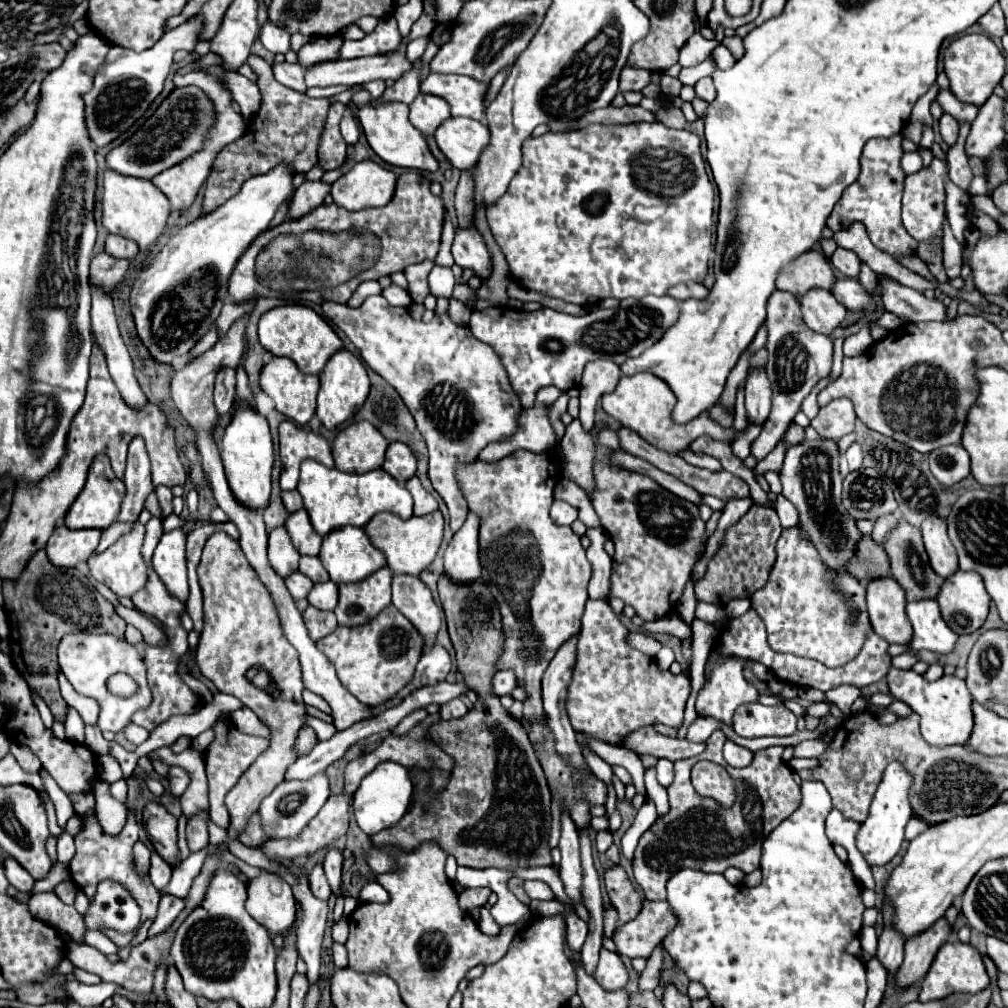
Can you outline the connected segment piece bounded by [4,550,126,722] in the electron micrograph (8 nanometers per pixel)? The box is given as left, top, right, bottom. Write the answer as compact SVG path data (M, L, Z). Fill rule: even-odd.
M38 552L20 580L4 582L4 610L10 622L12 662L26 680L28 688L36 692L52 710L54 718L64 722L68 704L60 696L58 688L58 656L56 648L64 634L100 628L104 634L116 638L124 636L126 622L116 614L114 606L90 584L90 580L78 568L58 568L46 558L46 552Z

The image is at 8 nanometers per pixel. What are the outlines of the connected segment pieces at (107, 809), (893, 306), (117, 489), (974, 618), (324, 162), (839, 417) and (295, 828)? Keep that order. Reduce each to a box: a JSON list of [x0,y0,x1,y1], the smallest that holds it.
[[92,778,128,836],[882,278,952,322],[64,454,124,530],[936,570,990,634],[318,102,346,170],[810,400,854,440],[258,772,330,838]]

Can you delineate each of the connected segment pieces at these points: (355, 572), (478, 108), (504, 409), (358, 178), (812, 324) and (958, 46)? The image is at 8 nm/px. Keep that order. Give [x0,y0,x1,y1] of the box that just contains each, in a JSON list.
[[320,526,386,584],[422,72,488,122],[322,296,522,532],[332,160,396,210],[798,288,846,336],[944,34,1006,106]]

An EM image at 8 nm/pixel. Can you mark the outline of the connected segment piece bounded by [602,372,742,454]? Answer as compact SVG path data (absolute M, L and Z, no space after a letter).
M640 372L634 376L622 376L620 382L616 384L616 388L610 394L602 396L602 408L608 416L616 418L622 426L638 432L648 444L652 444L660 450L666 450L670 454L680 452L682 448L688 448L690 442L702 434L710 434L716 440L724 440L724 438L736 440L742 434L742 432L734 432L734 428L724 430L720 424L716 424L708 416L708 412L704 412L704 416L698 416L690 424L674 424L670 418L674 404L676 404L676 398L670 392L668 384L662 382L660 378L656 378L654 374L648 374L648 372Z

